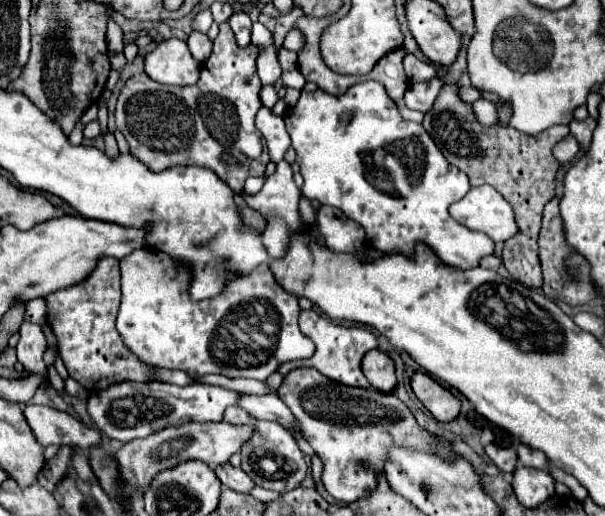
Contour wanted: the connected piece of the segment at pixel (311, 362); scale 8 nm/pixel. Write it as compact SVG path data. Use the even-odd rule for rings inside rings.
M302 310L300 312L300 330L304 336L308 336L314 344L316 344L316 352L312 358L308 360L292 360L292 362L286 362L278 368L280 374L288 374L290 370L294 368L316 368L320 370L324 376L336 380L336 382L342 382L346 386L360 386L360 388L366 388L370 386L366 376L362 374L360 370L360 360L362 356L368 352L368 350L374 350L378 348L378 336L372 334L368 328L346 328L346 326L338 326L338 324L332 324L328 318L324 316L318 316L314 310Z

